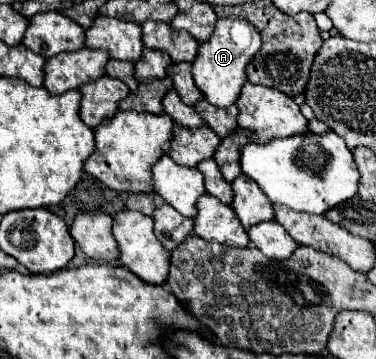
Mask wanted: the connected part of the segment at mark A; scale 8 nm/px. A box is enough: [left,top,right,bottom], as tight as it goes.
[192,18,262,108]

